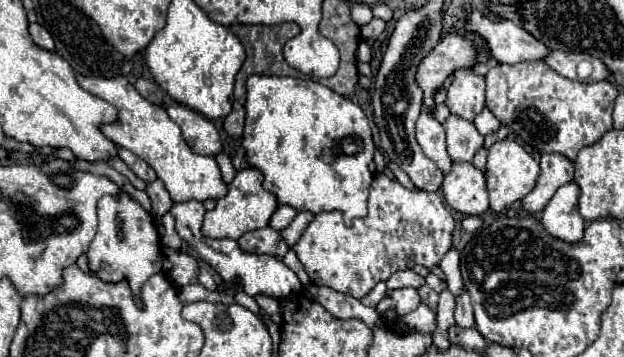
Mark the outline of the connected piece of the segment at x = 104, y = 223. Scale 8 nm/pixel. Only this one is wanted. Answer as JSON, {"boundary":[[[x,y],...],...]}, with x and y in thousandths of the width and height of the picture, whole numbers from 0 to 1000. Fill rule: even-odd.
{"boundary":[[[194,535],[191,546],[165,546],[155,569],[155,602],[159,602],[155,658],[139,703],[143,754],[149,770],[171,793],[204,787],[213,821],[213,843],[223,854],[223,866],[229,866],[226,843],[229,793],[242,770],[261,759],[261,714],[248,613],[204,535]]]}

